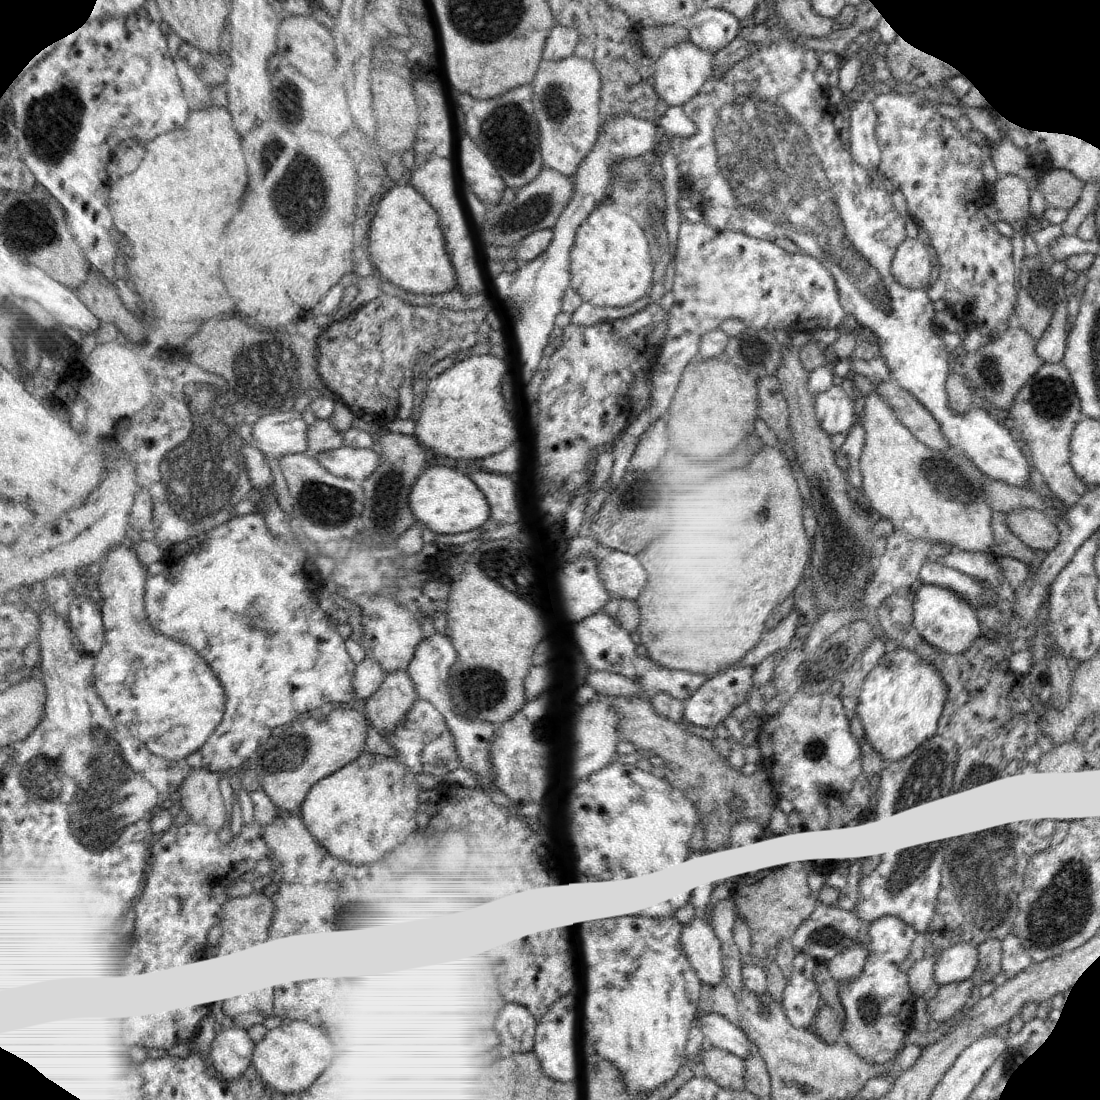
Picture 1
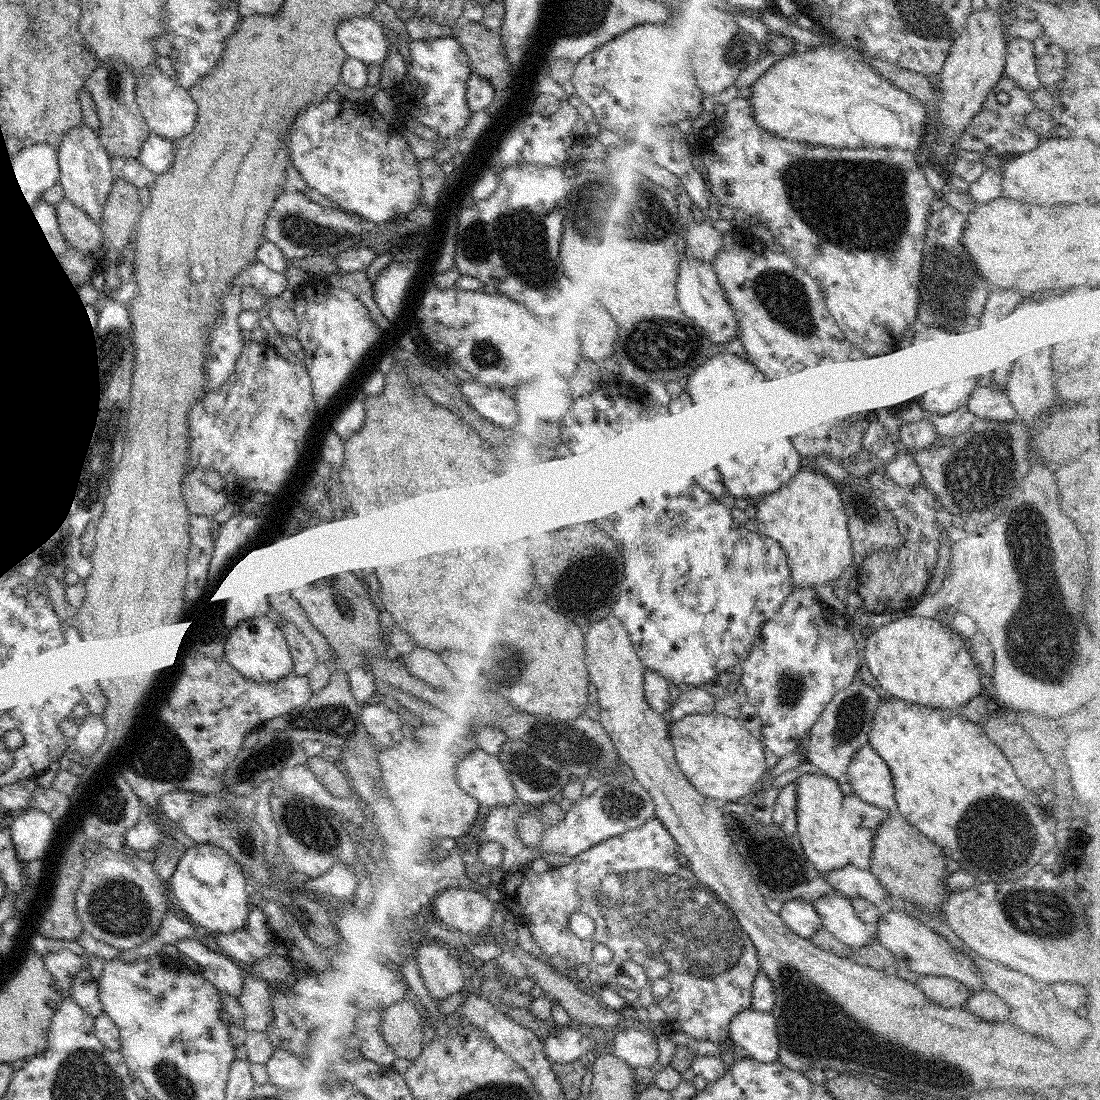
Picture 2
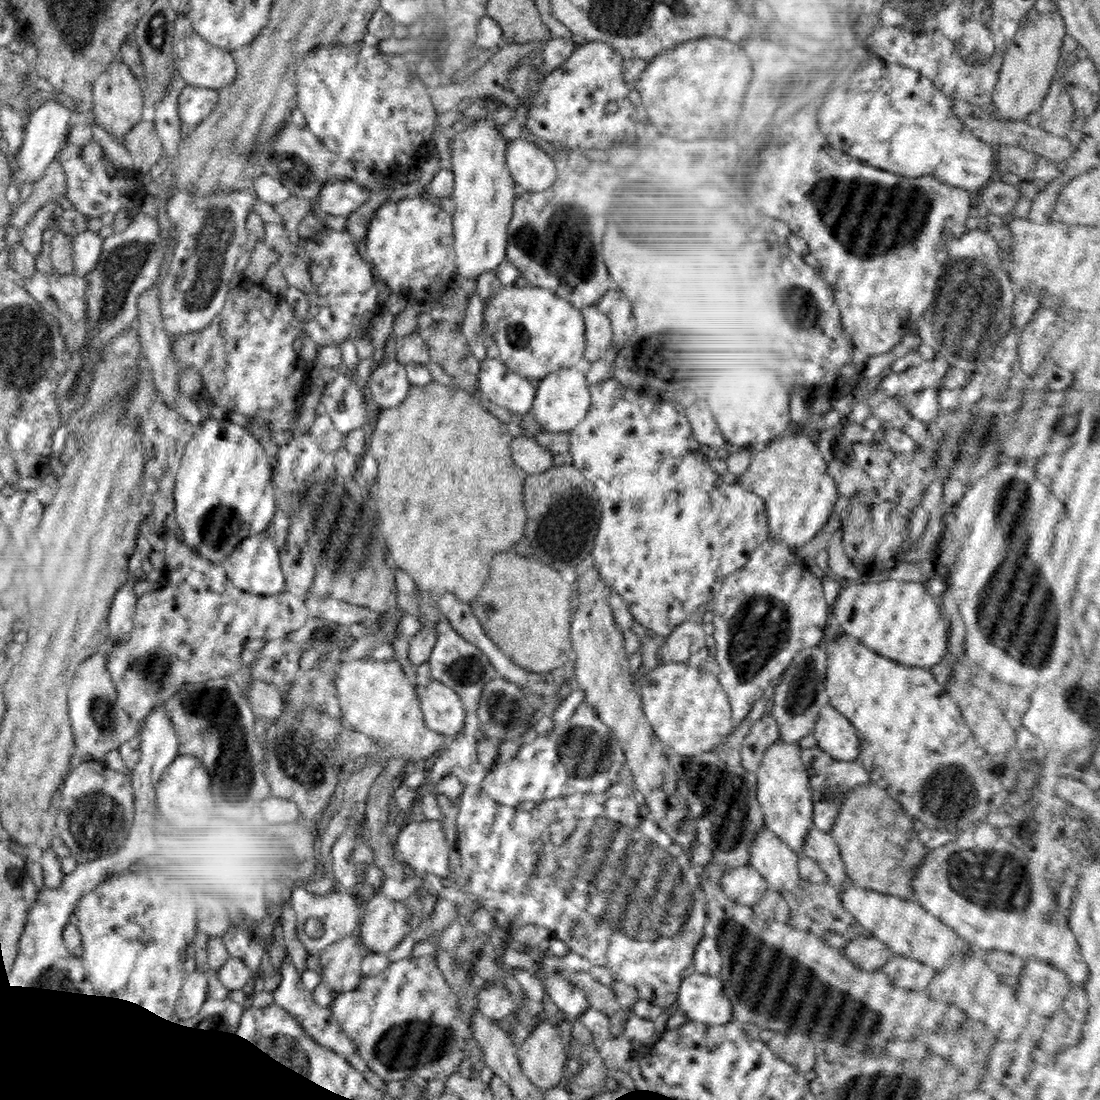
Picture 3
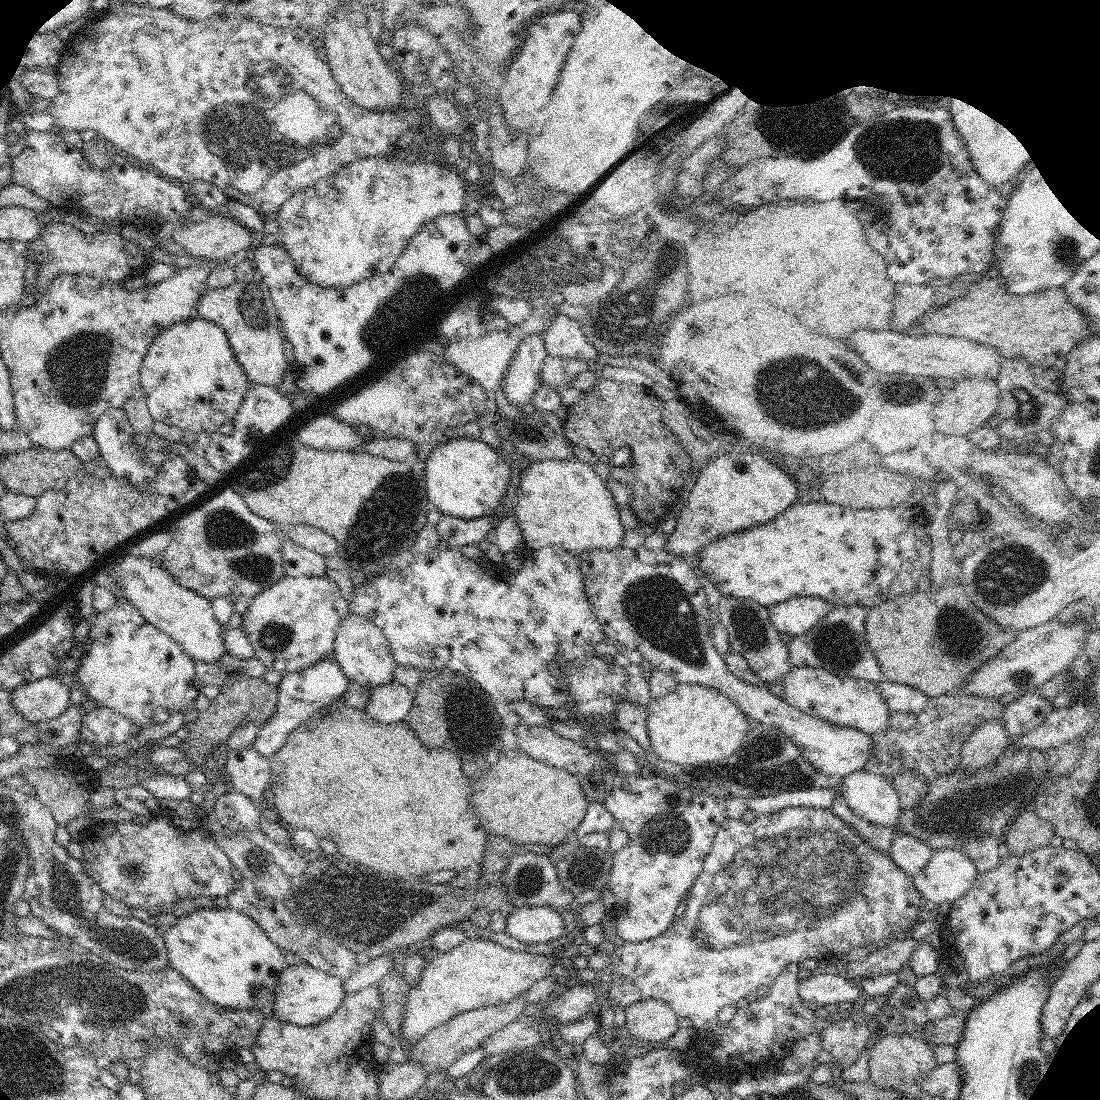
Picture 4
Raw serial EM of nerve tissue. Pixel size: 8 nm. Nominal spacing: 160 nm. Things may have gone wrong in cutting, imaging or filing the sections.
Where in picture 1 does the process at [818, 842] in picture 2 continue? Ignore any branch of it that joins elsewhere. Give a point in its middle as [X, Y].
[565, 94]

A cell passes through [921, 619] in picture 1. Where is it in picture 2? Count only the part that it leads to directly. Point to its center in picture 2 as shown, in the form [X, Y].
[259, 651]

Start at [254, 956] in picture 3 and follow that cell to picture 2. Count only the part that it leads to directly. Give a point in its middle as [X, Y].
[256, 1003]

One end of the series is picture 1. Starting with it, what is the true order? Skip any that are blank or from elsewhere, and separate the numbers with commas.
1, 4, 3, 2

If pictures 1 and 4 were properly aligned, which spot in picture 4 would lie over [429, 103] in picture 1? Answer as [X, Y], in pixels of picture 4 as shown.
[877, 525]

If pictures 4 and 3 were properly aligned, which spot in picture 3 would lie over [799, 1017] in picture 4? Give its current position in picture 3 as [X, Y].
[517, 965]

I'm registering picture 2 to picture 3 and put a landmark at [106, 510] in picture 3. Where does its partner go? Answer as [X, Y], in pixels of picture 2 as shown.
[144, 599]

